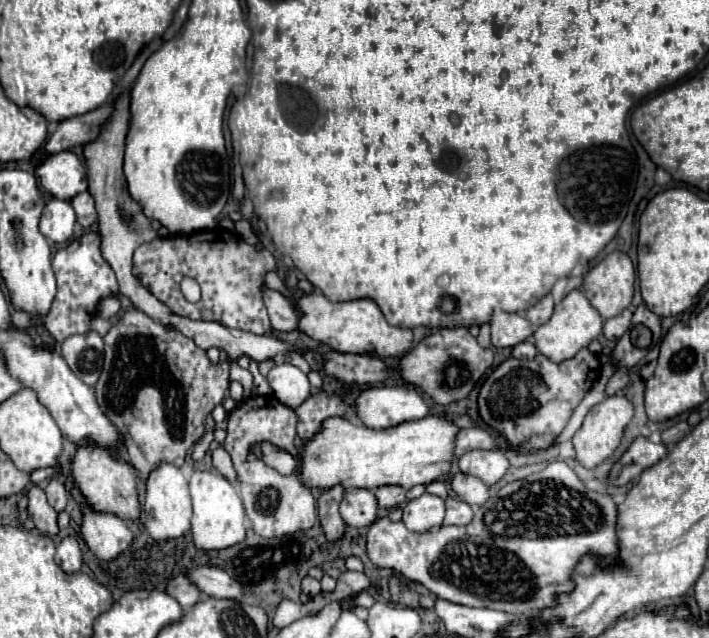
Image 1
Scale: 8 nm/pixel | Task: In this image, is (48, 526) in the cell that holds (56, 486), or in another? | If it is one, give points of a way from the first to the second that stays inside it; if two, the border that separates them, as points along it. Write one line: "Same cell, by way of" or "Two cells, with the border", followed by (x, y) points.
Two cells, with the border (44, 487), (47, 501), (51, 504), (51, 507), (53, 507), (53, 509), (55, 509), (55, 511), (58, 512)

